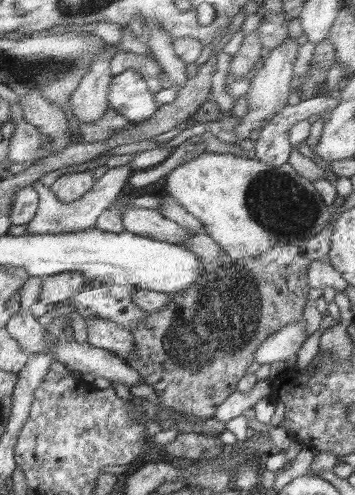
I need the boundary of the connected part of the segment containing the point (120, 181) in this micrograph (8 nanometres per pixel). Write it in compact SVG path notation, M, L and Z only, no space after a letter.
M129 164L122 167L113 167L109 169L101 179L97 180L93 187L83 197L70 201L69 203L61 203L58 201L57 196L51 191L49 187L43 186L39 180L35 180L31 186L39 194L40 200L35 217L27 223L28 228L26 233L69 233L81 232L85 229L95 227L98 217L107 209L117 198L122 194L125 183L129 181L130 177L135 172Z

